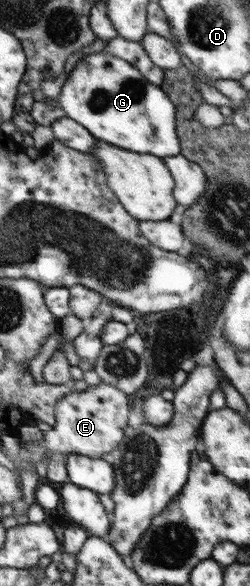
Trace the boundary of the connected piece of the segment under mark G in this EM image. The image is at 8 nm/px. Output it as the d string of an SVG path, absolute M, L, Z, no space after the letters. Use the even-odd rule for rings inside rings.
M106 50L81 57L62 86L58 105L64 108L68 117L86 127L96 140L104 140L116 147L157 158L172 157L181 150L178 133L175 131L175 107L166 93L159 86L148 83L132 64Z

